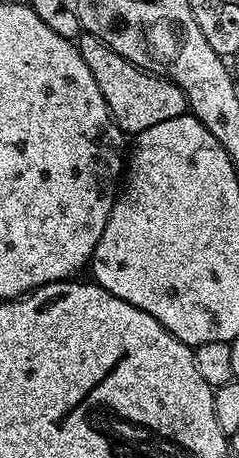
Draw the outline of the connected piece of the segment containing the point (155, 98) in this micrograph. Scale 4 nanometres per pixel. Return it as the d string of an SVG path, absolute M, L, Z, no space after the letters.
M80 34L77 46L81 61L89 65L89 73L93 73L93 81L97 81L101 97L105 97L105 105L113 121L128 136L134 137L145 129L153 129L153 125L161 125L161 121L173 121L173 117L181 117L188 110L185 93L177 89L174 81L133 65L128 59L109 49L109 45L101 42L96 35Z

